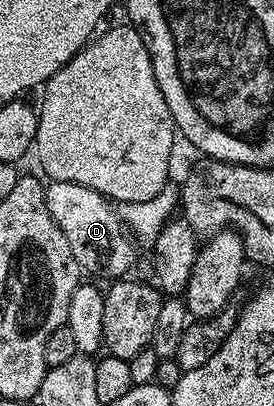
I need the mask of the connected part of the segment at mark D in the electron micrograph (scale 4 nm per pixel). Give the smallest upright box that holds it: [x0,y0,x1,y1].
[45,181,138,279]

